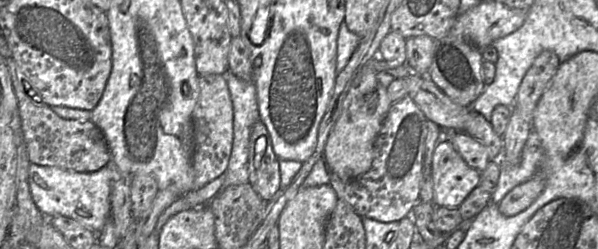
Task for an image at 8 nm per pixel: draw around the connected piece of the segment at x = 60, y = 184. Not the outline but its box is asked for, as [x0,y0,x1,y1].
[28,161,122,232]

